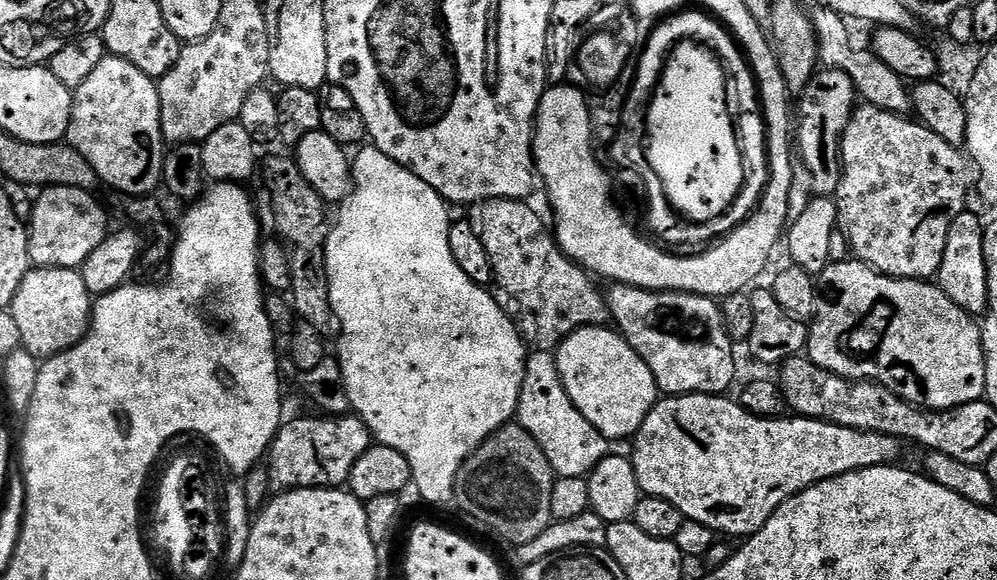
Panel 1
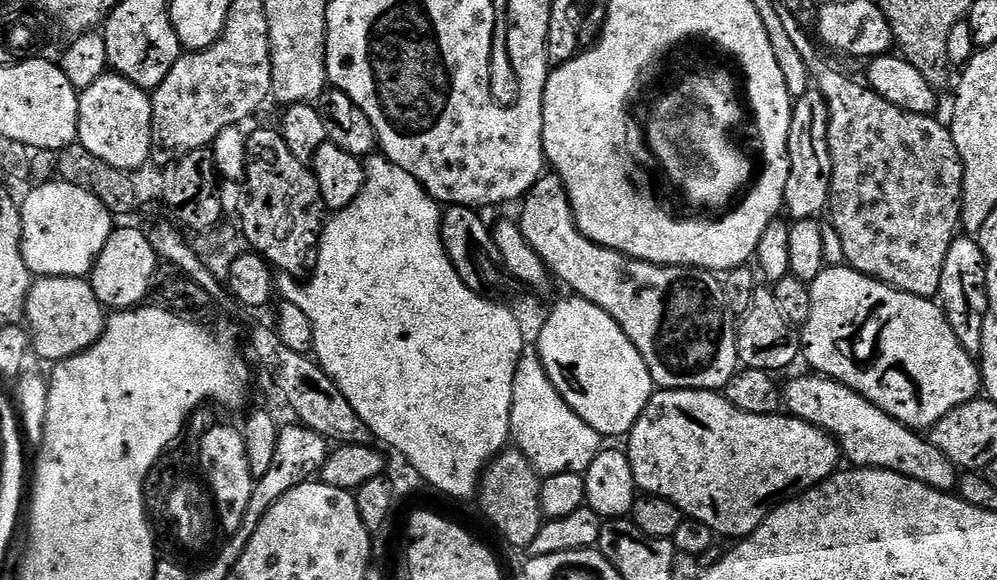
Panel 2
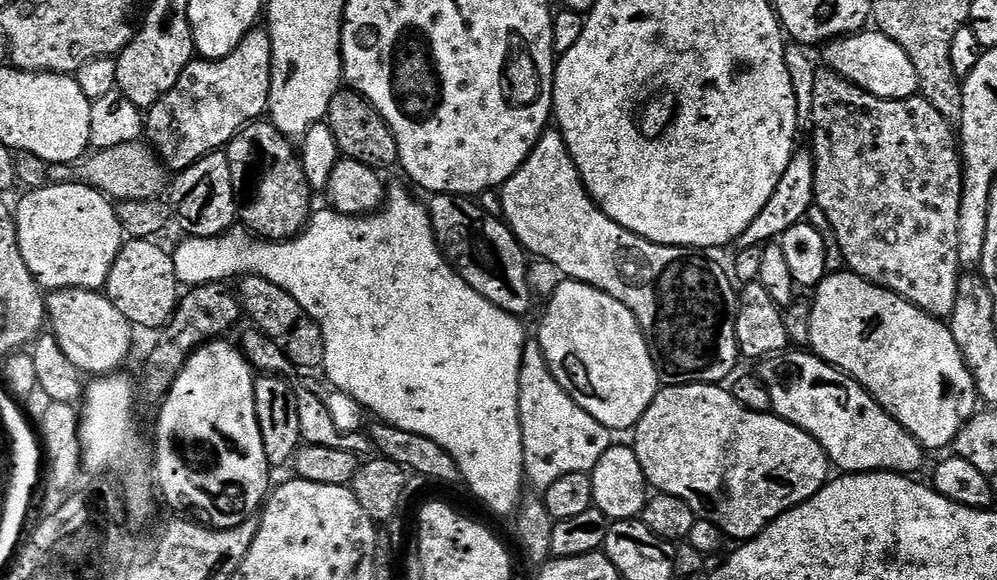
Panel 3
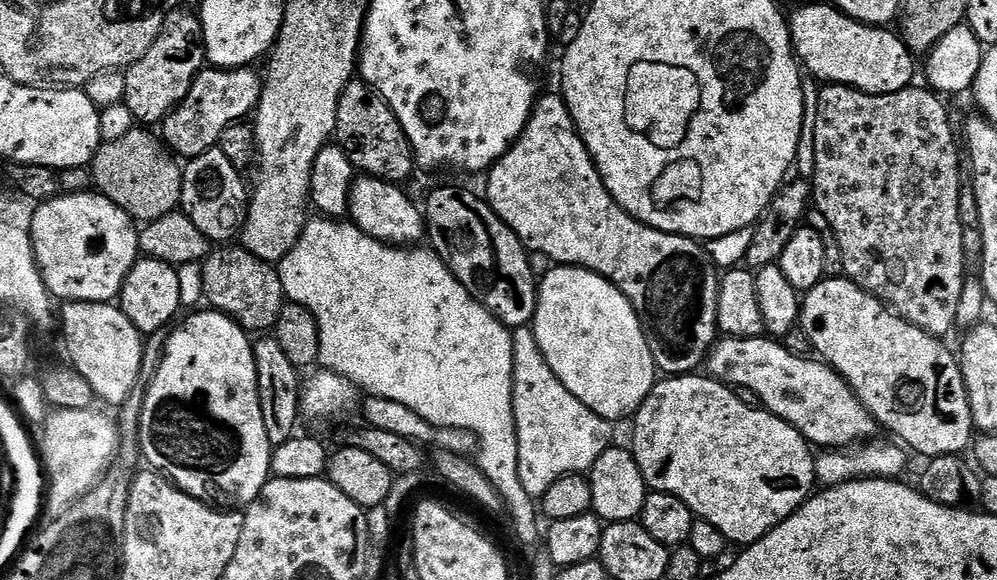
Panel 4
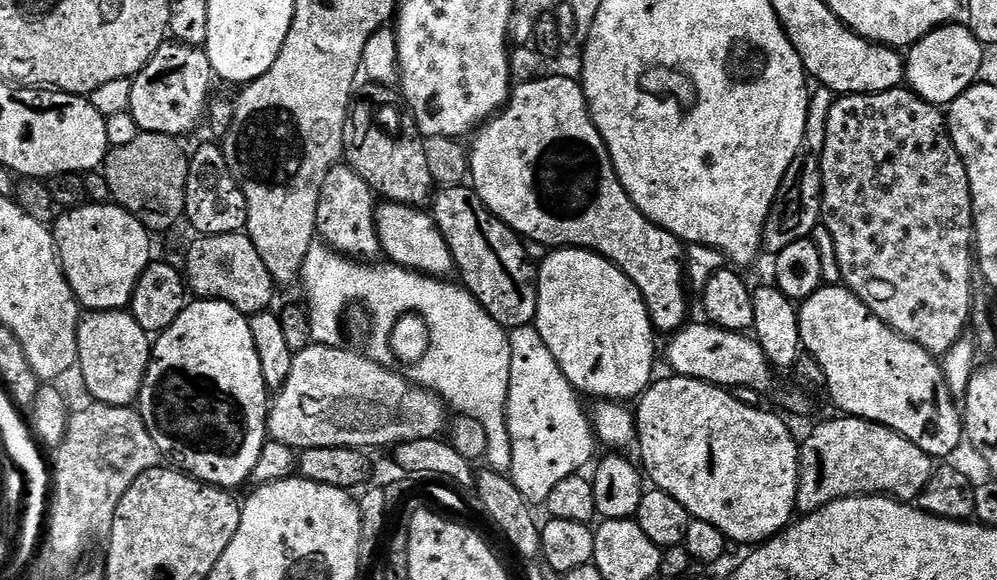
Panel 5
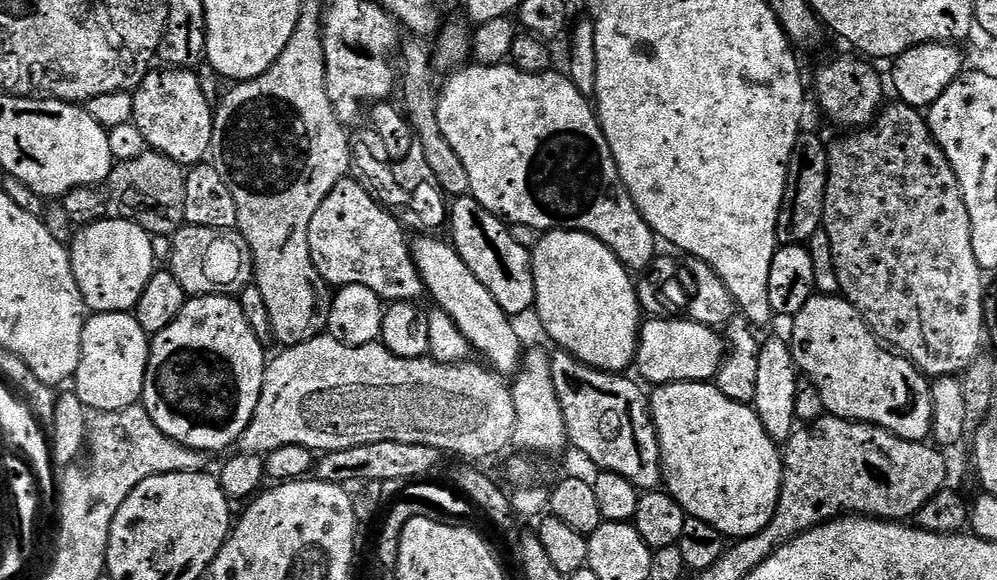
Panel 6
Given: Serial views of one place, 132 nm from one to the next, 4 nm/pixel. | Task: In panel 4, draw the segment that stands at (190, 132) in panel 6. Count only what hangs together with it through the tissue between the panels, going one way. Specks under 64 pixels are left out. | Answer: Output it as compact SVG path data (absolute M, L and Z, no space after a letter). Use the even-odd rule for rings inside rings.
M169 11L158 38L154 38L154 46L150 46L150 50L124 72L126 94L123 104L130 110L133 121L140 126L159 125L179 106L182 98L190 94L190 86L205 64L204 31L199 15L195 11Z

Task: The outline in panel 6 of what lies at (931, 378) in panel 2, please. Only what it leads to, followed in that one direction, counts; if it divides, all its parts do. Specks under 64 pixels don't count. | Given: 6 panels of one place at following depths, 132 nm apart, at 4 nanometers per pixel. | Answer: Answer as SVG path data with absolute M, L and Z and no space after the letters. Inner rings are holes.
M843 295L812 296L791 324L790 347L797 369L818 386L818 394L822 394L831 415L874 424L913 442L924 442L932 436L929 377L911 360L885 347Z

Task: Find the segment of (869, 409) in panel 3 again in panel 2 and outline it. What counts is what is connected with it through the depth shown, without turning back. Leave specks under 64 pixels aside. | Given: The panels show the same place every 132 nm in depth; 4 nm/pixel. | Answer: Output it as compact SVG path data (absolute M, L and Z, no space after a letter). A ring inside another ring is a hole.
M807 374L808 376L796 376L789 384L783 385L782 391L786 401L786 408L791 415L798 420L805 420L807 424L813 424L828 433L837 444L845 461L857 468L882 468L886 472L897 472L911 480L922 482L939 492L955 493L958 488L958 469L938 446L932 444L931 439L924 440L919 431L907 428L900 424L890 414L886 414L878 406L871 404L865 396L860 396L853 388L848 388L837 380L830 380L819 374Z

